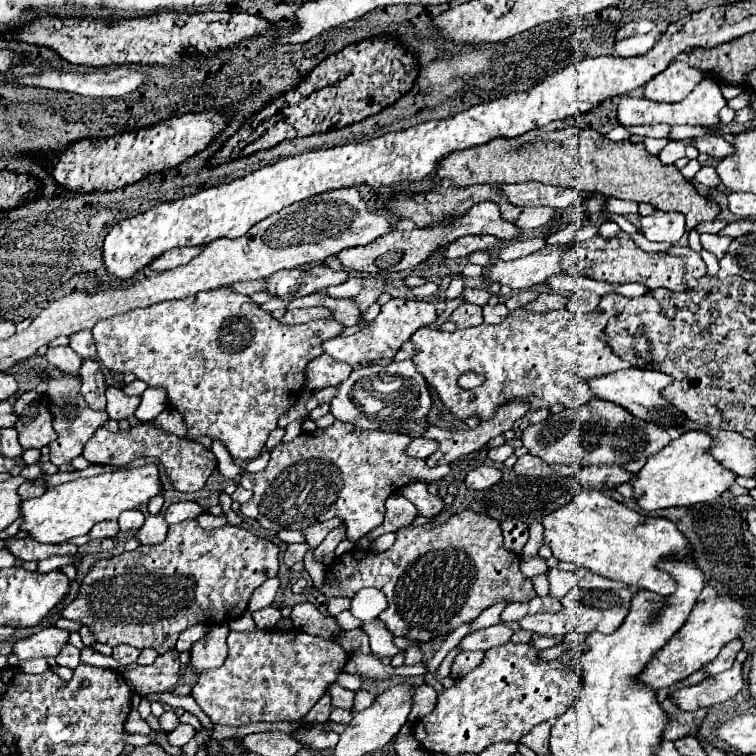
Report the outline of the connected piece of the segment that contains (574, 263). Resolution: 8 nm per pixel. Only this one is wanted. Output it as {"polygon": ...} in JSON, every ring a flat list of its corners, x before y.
{"polygon":[[620,232,610,240,594,236,586,242,578,242,572,250,564,254,562,268,570,276,588,276,588,278,606,280,612,284,640,282,648,288,668,288,674,292,694,288,696,282,706,274,706,264,702,262,700,254,694,252,692,248,676,244,668,252,644,252,624,232]]}

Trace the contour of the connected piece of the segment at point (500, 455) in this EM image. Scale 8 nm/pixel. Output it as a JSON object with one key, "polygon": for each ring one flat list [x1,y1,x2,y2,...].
{"polygon":[[504,444,504,446,500,446,500,448,492,448,492,450,488,450,488,458,494,460,494,462,504,462,504,460,510,456,510,454,508,454,508,448,512,450,510,454,514,454,514,448,508,446,508,444]]}

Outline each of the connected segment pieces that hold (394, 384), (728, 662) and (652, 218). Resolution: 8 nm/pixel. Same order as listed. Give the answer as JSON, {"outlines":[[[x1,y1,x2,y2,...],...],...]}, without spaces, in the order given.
{"outlines":[[[412,360,392,362,390,366,368,366,352,370,350,378,340,384,340,392,330,402,336,420,356,424,362,430,384,430,392,434,428,430,428,412,432,408,432,398,428,382,416,372]],[[736,638,736,640,732,640,728,646,724,646,722,650,720,650,720,654,716,656,716,660,712,660,712,662,708,662,706,666,704,666,704,670,708,672,708,674,720,674,720,672,724,672,724,670,728,670,732,664,734,664,734,660,736,660,736,654,738,654,738,650,742,648,742,640,740,638]],[[654,210,654,214,640,218,642,234,652,242,676,244,684,236,684,216,678,212]]]}

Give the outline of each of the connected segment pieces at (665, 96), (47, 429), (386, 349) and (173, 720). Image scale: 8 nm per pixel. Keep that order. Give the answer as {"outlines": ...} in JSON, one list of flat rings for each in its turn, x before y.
{"outlines":[[[674,60,664,72,644,84,644,98,656,102,680,102,704,78,684,60]],[[28,390,18,396,14,404,14,412,18,414,18,440,22,448,42,448,56,440,56,432,52,428,52,412,46,398,34,400,36,392]],[[392,298,388,304,382,306,380,314,368,322,360,332,352,334,352,336,336,336,332,340,324,342,324,352,340,362,346,362,350,366,358,366,362,362,374,362,378,358,394,358,396,352,402,348,404,342,410,340,410,336,422,328,422,326,430,326,438,320,436,308,430,302,418,302,418,300,410,300,410,298]],[[168,710,168,712,164,712,164,714,160,716,160,728,162,728,166,734,172,732,178,724,180,724,180,720,178,720,178,716,176,716,172,710]]]}

